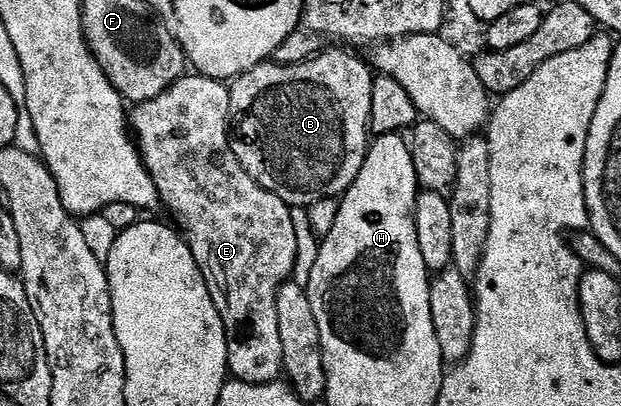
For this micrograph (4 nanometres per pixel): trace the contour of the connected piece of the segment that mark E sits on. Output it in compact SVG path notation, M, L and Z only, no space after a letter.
M197 72L187 73L185 76L178 78L176 84L172 84L160 96L156 96L147 102L137 103L129 111L128 126L136 139L138 152L142 155L142 163L146 165L146 171L150 173L158 188L159 199L164 206L167 206L178 217L178 222L176 221L177 229L181 231L186 243L190 245L192 256L199 268L202 269L202 275L208 284L208 292L212 292L212 304L216 304L216 308L224 320L226 339L228 340L229 373L237 381L247 382L248 384L279 381L284 374L282 368L284 348L280 348L280 320L276 316L276 302L280 288L293 279L294 269L296 268L298 245L296 244L296 224L292 224L294 210L287 206L284 200L280 200L280 196L276 196L265 190L260 184L256 184L256 180L252 180L252 176L248 176L248 172L244 172L240 160L236 160L236 152L232 152L230 147L230 91L227 83L216 78L203 78Z

